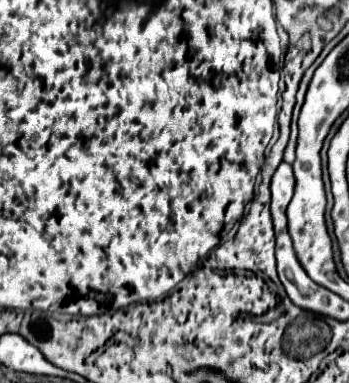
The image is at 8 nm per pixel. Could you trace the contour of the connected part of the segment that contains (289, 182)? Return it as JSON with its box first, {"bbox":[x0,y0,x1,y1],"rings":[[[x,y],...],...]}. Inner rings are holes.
{"bbox":[271,163,295,201],"rings":[[[281,163],[271,179],[271,201],[291,201],[293,197],[293,187],[295,187],[295,177],[293,169],[289,163]]]}

